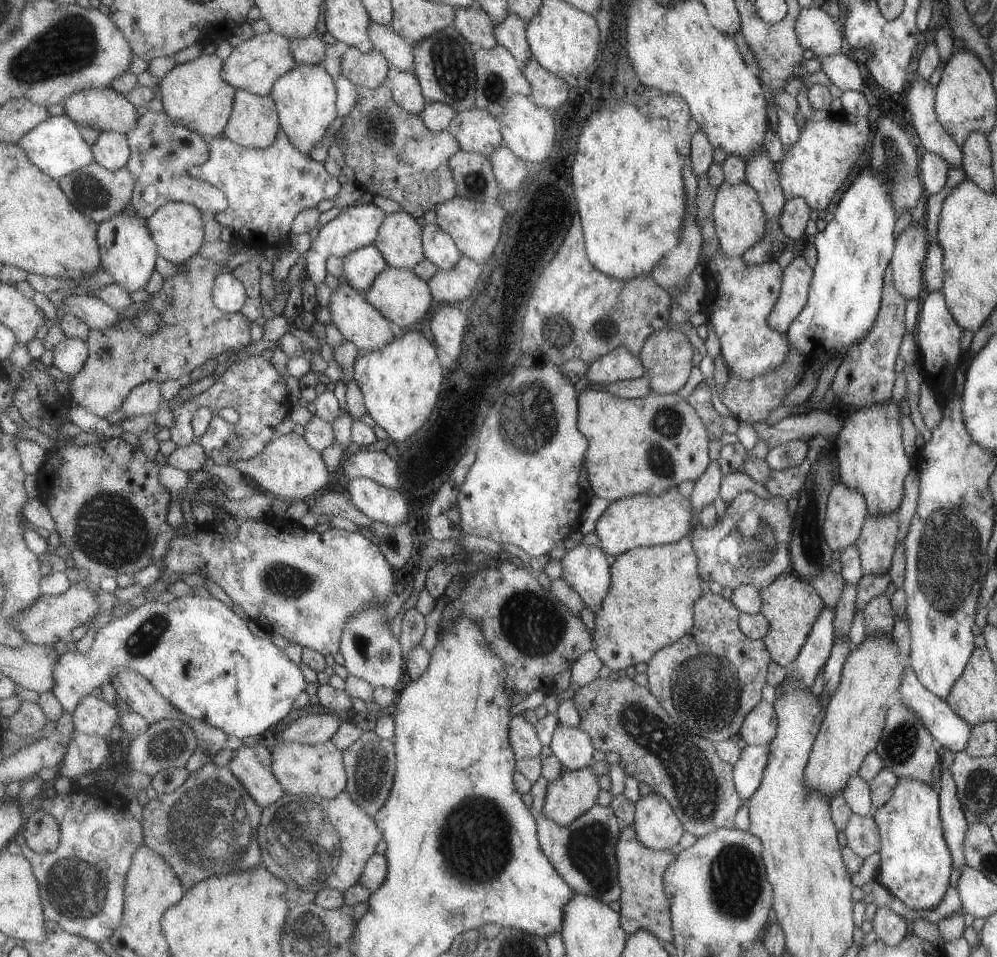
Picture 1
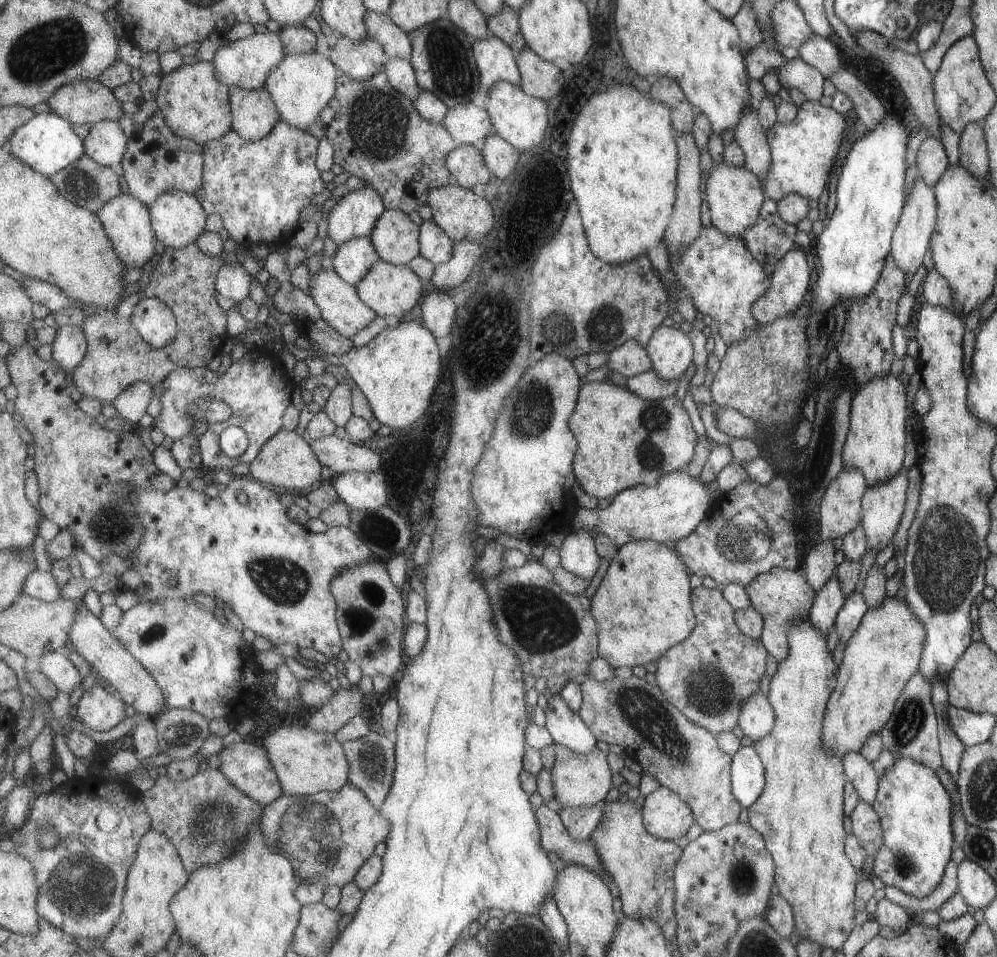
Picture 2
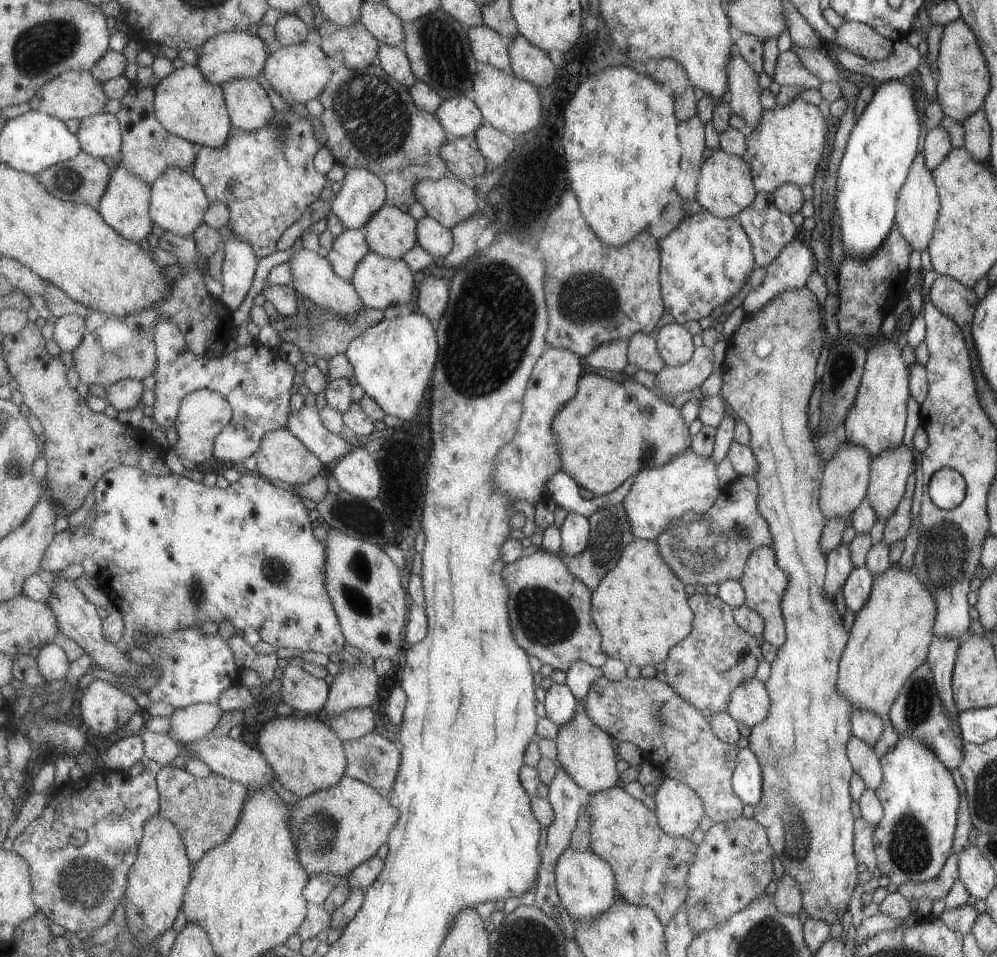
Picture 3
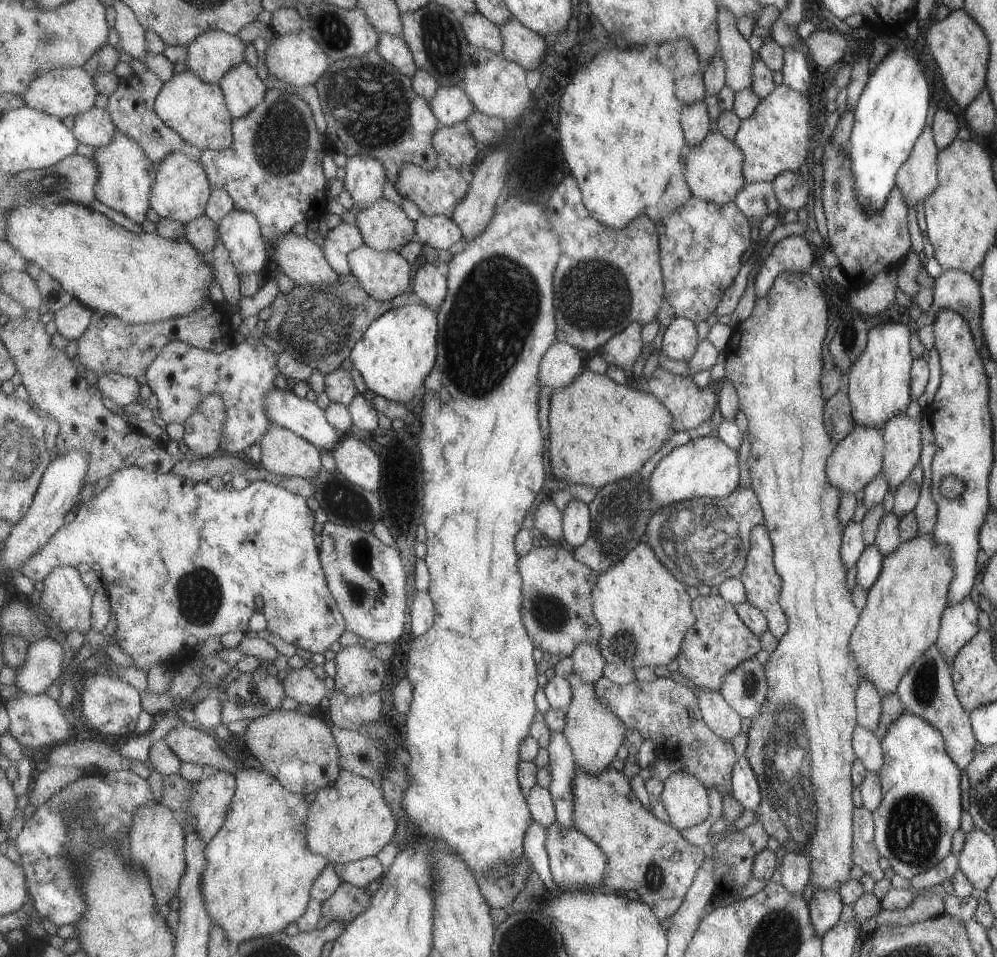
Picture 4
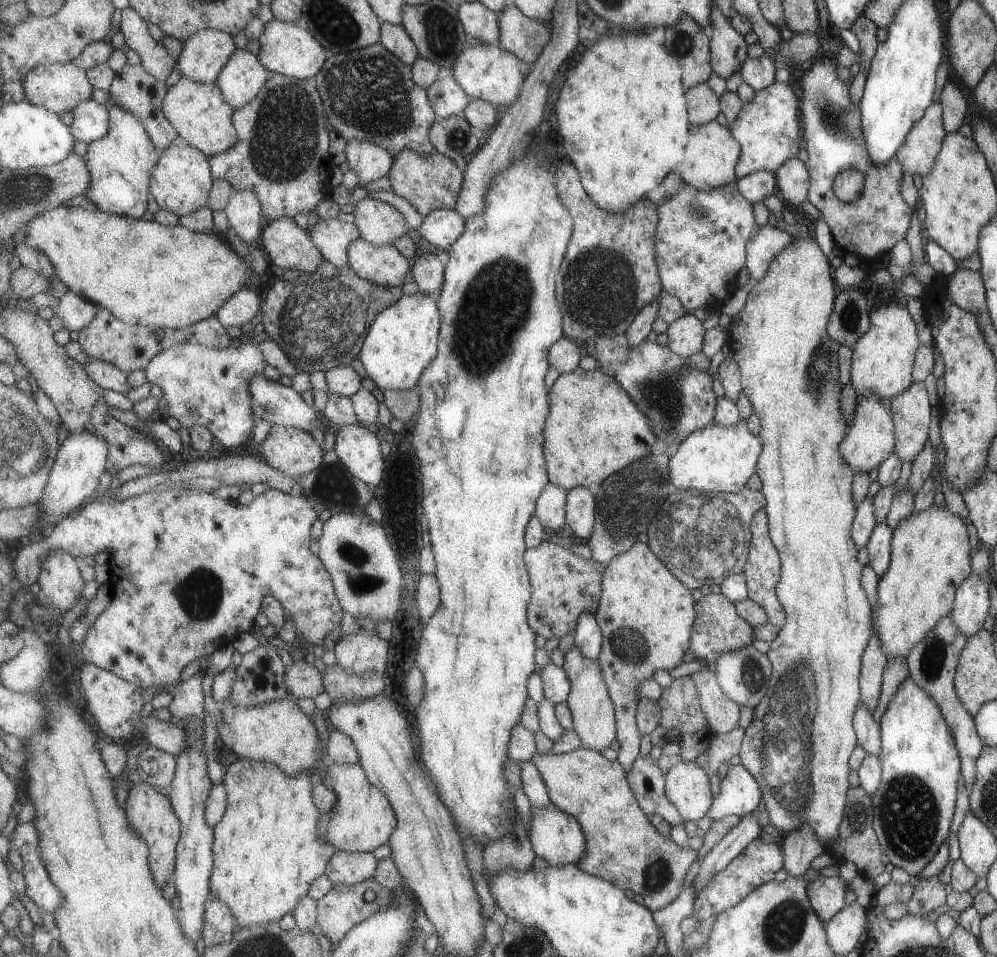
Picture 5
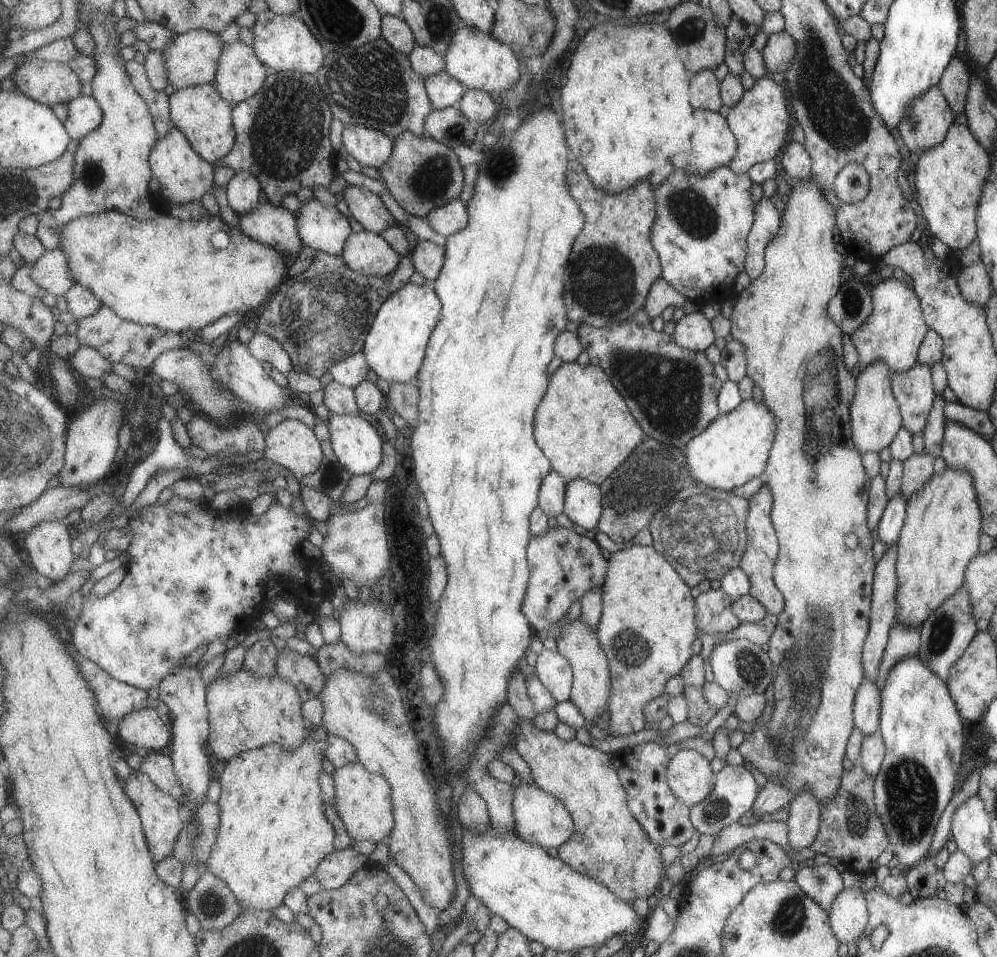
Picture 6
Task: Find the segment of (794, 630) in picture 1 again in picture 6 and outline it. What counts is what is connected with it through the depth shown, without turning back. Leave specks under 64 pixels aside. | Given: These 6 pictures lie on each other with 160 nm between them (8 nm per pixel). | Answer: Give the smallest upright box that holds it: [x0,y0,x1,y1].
[739,482,785,616]

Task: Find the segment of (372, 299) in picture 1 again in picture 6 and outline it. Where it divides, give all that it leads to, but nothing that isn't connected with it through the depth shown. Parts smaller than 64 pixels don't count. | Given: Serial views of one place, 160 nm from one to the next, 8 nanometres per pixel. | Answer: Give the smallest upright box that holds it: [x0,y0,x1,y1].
[342,230,401,276]

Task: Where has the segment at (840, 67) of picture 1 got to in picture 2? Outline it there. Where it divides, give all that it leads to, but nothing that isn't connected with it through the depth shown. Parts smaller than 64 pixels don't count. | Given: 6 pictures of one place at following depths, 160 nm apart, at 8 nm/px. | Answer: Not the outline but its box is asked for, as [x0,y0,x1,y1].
[797,35,843,78]

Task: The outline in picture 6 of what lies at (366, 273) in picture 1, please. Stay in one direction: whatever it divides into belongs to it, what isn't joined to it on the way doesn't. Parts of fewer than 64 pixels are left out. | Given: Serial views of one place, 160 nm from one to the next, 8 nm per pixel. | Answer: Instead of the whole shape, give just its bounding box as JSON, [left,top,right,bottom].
[298,198,353,255]

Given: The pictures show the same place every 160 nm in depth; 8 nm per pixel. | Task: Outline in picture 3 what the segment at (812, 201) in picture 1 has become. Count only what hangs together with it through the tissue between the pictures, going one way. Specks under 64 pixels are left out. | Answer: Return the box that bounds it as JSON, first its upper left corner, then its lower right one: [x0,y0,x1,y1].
[741,97,825,193]

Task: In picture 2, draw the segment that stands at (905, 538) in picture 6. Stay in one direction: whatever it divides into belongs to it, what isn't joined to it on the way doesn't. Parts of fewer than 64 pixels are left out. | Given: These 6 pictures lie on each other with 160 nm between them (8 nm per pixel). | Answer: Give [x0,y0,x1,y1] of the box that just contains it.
[822,596,926,759]

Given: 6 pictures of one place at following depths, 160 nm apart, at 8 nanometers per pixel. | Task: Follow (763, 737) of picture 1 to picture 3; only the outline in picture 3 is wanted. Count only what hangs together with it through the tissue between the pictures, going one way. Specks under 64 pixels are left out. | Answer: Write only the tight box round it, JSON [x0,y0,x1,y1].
[727,676,770,728]

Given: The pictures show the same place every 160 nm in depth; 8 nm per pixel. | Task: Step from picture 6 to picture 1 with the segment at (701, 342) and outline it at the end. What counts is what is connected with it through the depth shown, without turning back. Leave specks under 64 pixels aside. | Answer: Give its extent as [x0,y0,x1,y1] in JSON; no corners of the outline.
[638,328,693,395]

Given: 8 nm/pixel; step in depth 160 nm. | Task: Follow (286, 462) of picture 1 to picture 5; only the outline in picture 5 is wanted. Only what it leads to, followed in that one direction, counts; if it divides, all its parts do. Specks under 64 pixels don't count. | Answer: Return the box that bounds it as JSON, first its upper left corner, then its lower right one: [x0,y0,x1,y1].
[260,425,326,478]

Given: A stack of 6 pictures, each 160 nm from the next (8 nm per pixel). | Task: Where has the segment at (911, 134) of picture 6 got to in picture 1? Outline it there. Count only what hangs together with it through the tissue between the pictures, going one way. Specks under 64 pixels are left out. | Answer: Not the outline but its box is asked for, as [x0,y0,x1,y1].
[891,219,925,300]

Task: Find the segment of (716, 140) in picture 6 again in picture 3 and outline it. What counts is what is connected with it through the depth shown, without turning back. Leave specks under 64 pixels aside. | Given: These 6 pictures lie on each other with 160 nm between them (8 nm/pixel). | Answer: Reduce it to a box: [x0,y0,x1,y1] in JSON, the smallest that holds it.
[694,147,755,219]

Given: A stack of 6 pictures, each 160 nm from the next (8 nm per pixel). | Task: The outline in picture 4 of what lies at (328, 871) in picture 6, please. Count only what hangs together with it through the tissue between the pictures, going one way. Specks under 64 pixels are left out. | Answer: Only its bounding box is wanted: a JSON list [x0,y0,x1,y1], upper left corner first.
[337,856,387,888]

